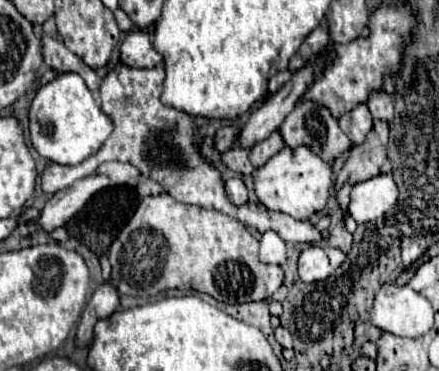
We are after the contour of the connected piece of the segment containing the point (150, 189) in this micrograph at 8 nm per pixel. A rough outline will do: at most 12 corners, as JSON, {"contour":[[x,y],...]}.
{"contour":[[138,177],[138,193],[160,195],[164,189],[148,179]]}

